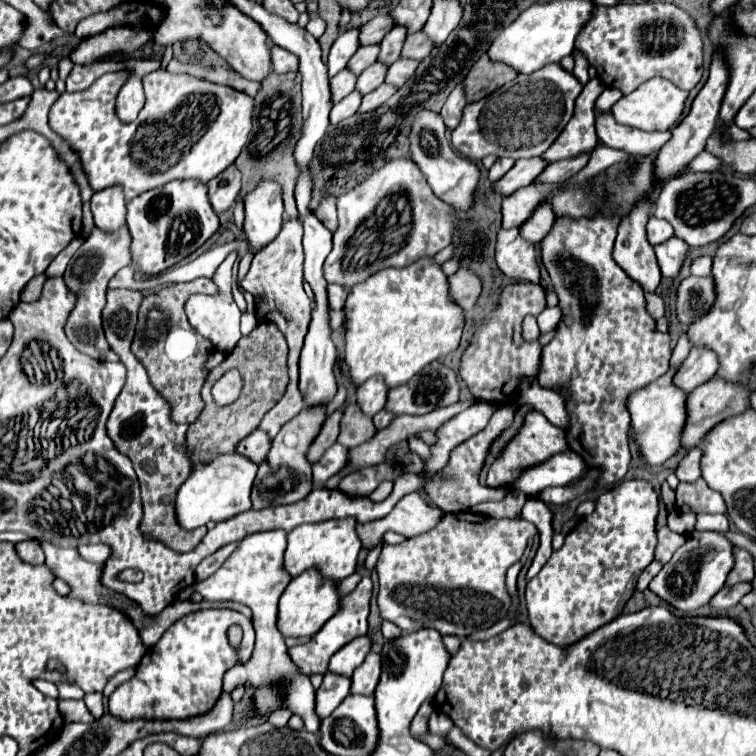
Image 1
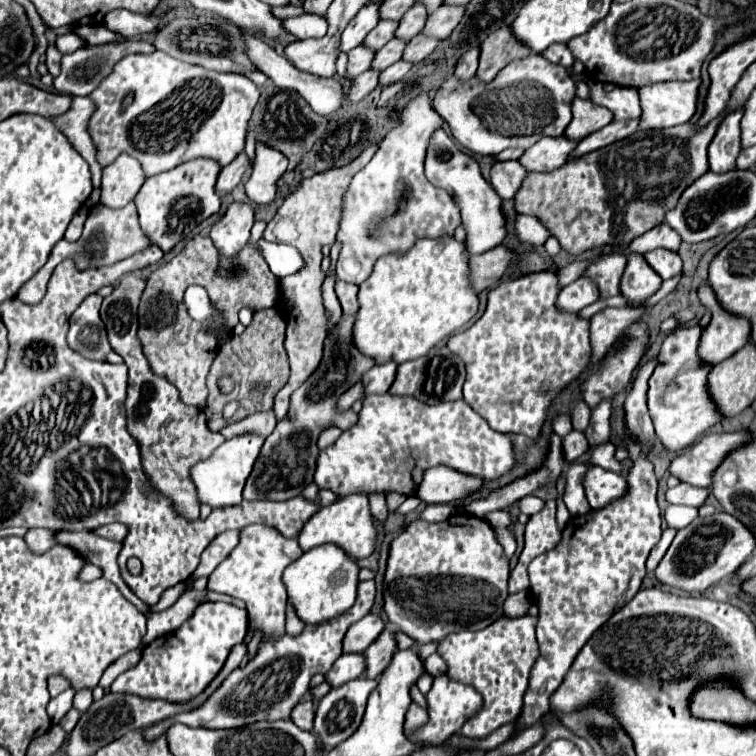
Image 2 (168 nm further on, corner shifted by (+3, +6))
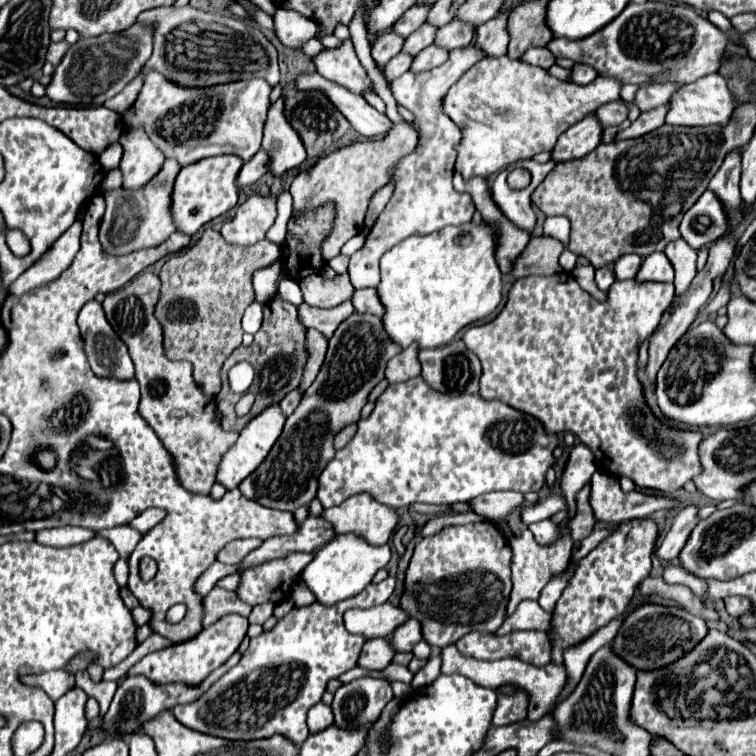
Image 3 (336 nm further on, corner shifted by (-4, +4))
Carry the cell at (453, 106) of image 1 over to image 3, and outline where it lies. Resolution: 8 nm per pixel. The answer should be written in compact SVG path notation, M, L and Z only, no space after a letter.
M500 14L476 28L476 34L478 34L476 48L480 48L486 58L496 58L506 54L506 46L508 46L506 20L508 20L508 14Z

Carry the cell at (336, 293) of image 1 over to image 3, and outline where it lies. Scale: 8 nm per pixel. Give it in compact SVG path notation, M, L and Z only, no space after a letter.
M376 288L356 290L352 294L352 304L354 304L356 312L368 312L368 314L374 314L374 316L384 314L384 306L380 304L380 300L376 296Z

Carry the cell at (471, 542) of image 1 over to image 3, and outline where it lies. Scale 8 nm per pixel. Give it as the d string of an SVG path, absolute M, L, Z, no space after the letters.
M494 522L466 524L466 526L446 526L434 536L422 538L412 554L406 570L404 594L400 608L422 626L422 638L432 648L444 648L460 640L468 632L496 632L506 618L506 606L510 600L512 580L512 548L508 540L498 534Z

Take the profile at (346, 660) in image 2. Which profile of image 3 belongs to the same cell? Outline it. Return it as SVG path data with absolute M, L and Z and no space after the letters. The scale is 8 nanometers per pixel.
M388 638L386 640L366 640L362 654L358 658L358 666L370 672L378 672L390 664L392 656L394 652L392 652L392 646L388 644Z

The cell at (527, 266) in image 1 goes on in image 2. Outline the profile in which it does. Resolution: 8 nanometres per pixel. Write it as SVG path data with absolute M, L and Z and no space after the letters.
M517 216L513 226L517 230L519 240L525 242L525 244L531 244L535 248L543 246L547 242L547 238L553 236L549 232L549 228L539 218L533 218L533 216Z

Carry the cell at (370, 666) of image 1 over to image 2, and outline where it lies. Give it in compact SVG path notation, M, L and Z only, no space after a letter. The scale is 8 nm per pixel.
M391 628L383 630L379 634L379 638L365 650L367 656L367 670L365 676L367 678L379 678L381 670L385 670L385 666L389 666L393 654L397 652L397 642L395 642L395 632Z

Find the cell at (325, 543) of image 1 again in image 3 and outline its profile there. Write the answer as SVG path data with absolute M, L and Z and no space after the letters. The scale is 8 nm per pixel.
M350 496L344 504L328 508L322 518L332 524L336 536L356 534L372 546L384 546L398 524L398 514L384 504L376 504L372 496Z

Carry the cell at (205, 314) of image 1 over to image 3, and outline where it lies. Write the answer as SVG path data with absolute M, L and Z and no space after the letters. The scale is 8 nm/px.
M250 196L236 210L232 220L226 220L220 234L234 246L252 246L264 240L268 228L276 218L276 200Z

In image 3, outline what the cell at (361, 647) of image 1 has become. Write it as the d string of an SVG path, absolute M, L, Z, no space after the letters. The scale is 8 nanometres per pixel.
M382 604L370 610L348 610L344 614L344 624L348 632L360 634L366 640L386 638L406 620L408 620L406 612L392 604Z

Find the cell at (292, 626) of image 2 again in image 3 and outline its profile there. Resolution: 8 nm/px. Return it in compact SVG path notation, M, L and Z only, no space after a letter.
M300 580L292 586L292 600L294 600L294 606L296 606L296 608L304 608L304 606L310 606L312 602L316 602L314 594L312 594L312 592L306 588L306 584L300 582Z

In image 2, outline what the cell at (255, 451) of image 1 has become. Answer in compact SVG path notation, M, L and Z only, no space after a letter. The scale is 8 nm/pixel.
M273 410L269 412L259 412L259 414L253 414L241 422L235 422L235 424L229 424L225 428L221 428L219 432L225 436L225 438L233 438L233 436L239 436L239 434L247 434L247 432L255 432L255 434L261 434L261 436L269 436L273 432L277 424L277 418L273 414Z

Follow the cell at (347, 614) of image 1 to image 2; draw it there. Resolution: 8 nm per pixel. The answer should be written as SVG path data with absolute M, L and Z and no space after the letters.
M359 582L359 594L357 602L345 612L339 614L337 618L331 618L323 624L313 624L305 626L299 636L289 636L283 634L277 640L263 638L259 644L257 654L245 664L235 668L223 684L203 702L201 708L189 710L185 714L175 714L173 718L165 718L159 724L153 724L143 730L143 738L147 742L157 740L171 724L181 722L191 728L241 728L259 720L287 720L291 716L293 706L299 704L303 694L309 690L309 682L315 674L325 674L333 662L341 656L341 646L343 646L343 636L347 628L361 620L373 606L375 600L375 582Z

